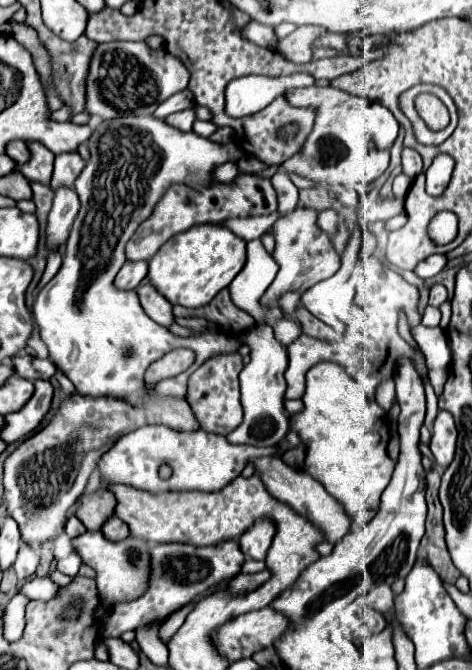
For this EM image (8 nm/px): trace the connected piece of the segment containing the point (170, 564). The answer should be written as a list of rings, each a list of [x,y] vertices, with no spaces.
[[[224,541],[212,547],[194,547],[182,543],[164,543],[150,547],[150,575],[148,587],[142,597],[126,603],[112,605],[110,619],[102,627],[102,637],[120,637],[126,631],[136,631],[140,627],[168,619],[172,613],[190,603],[196,595],[218,585],[224,579],[236,577],[242,569],[244,555],[238,541]]]

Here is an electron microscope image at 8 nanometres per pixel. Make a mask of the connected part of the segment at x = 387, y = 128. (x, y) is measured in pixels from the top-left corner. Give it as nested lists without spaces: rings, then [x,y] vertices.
[[[370,103],[368,111],[366,111],[366,123],[368,123],[368,129],[370,129],[378,149],[382,149],[382,151],[392,149],[392,145],[398,137],[398,129],[400,129],[392,111],[388,111],[380,103]]]

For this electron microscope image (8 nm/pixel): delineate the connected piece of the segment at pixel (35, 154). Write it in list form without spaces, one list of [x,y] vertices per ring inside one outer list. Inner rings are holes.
[[[30,143],[30,161],[26,165],[20,165],[20,173],[32,181],[32,183],[42,183],[50,187],[52,179],[52,163],[54,163],[54,153],[44,149],[40,143]]]

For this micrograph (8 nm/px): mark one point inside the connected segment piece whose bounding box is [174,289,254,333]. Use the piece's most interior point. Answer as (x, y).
(221, 310)

